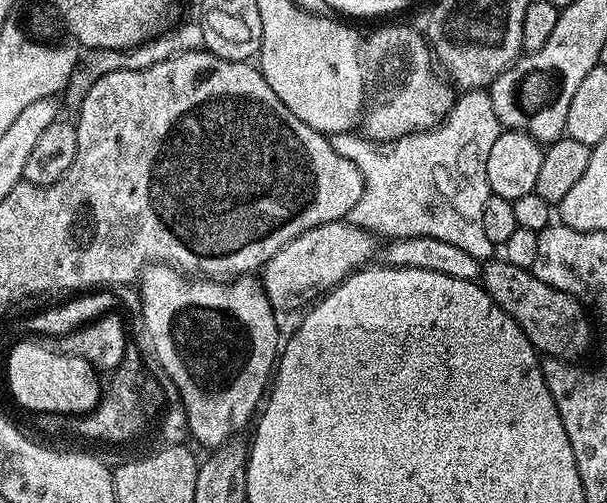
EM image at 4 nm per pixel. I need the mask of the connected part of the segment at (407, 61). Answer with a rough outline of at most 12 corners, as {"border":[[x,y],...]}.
{"border":[[366,35],[362,135],[436,127],[458,98],[427,38]]}

